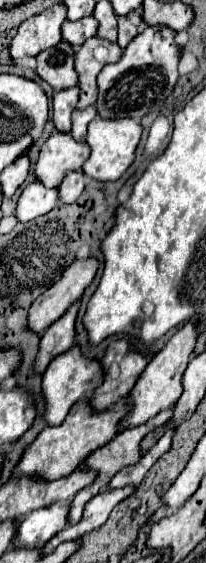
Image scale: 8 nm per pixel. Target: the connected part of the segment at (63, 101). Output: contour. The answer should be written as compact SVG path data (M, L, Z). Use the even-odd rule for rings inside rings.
M67 88L53 94L53 126L57 132L71 130L71 112L79 100L79 88Z

